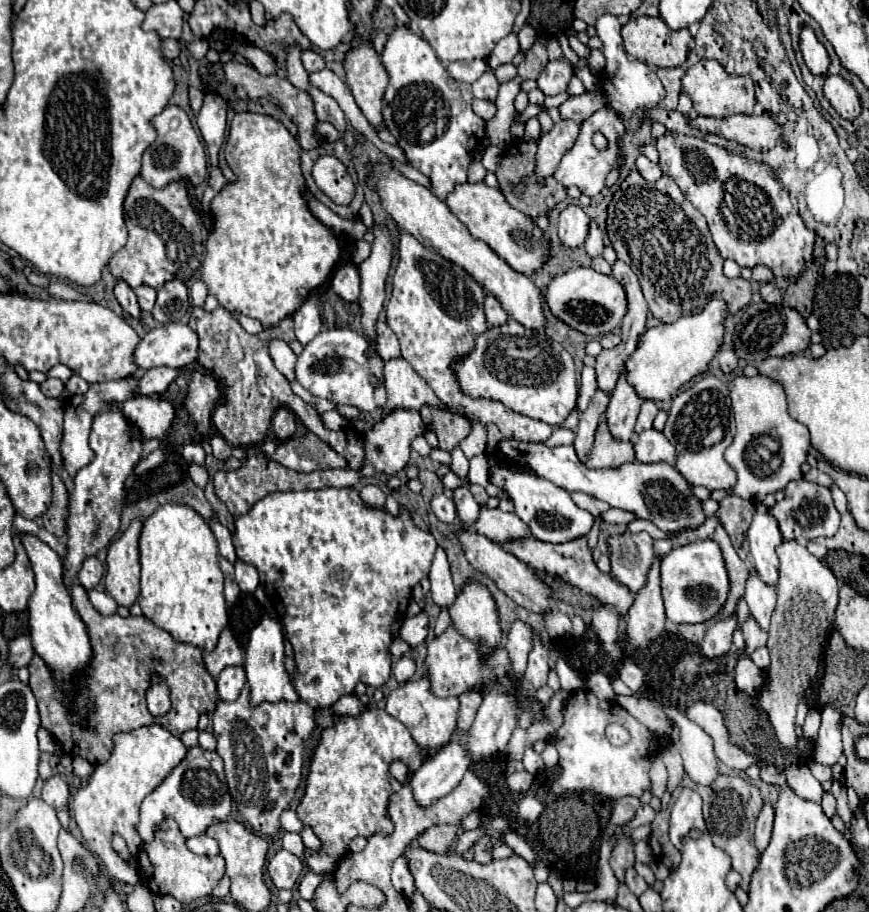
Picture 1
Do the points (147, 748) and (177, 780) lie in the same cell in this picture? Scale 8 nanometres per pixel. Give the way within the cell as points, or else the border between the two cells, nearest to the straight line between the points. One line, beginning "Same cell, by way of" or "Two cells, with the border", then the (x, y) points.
Two cells, with the border (142, 843), (139, 833), (135, 830), (135, 826), (137, 826), (140, 820), (141, 804), (181, 763), (188, 750)

